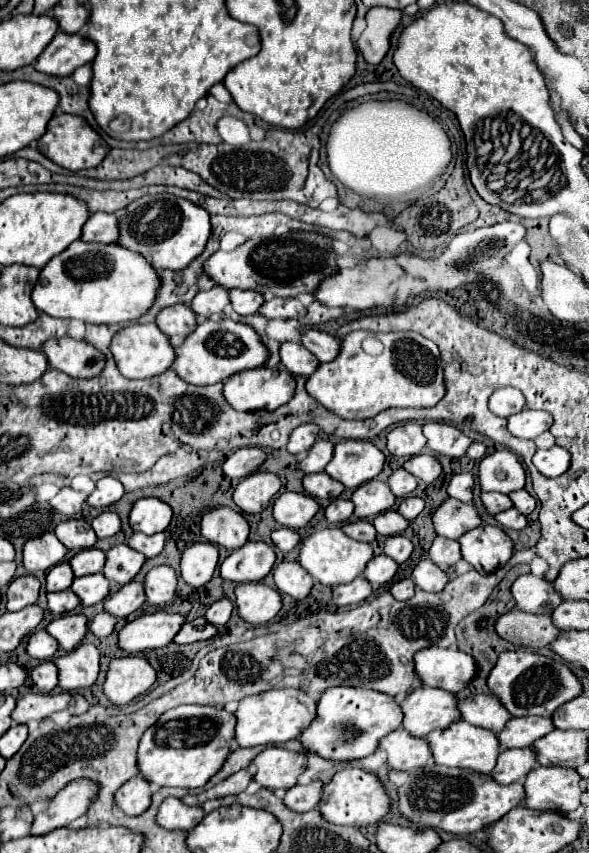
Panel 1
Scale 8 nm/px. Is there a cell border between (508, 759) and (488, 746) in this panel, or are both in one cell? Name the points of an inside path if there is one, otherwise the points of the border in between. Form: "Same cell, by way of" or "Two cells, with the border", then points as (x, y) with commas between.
Two cells, with the border (490, 775), (490, 773), (492, 773), (492, 771), (495, 769), (497, 758), (499, 757), (500, 751)

